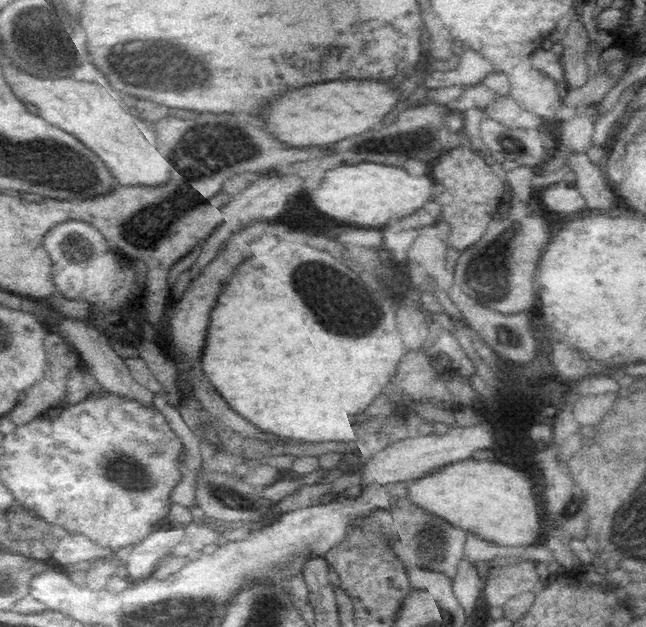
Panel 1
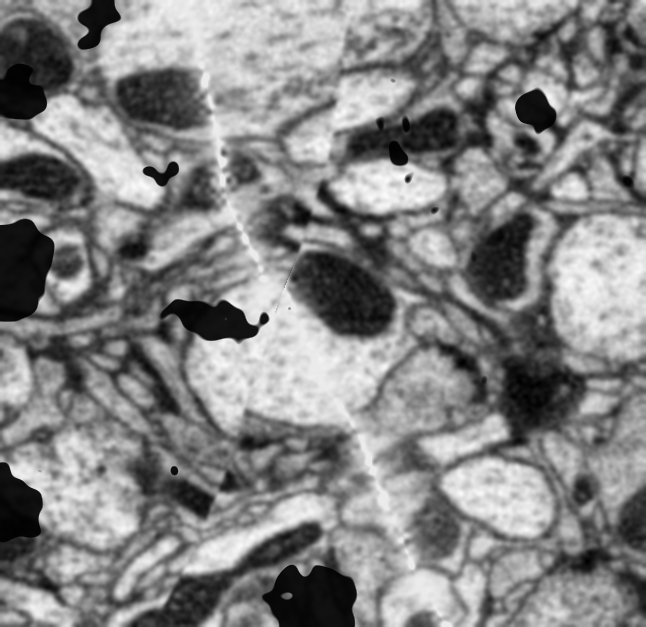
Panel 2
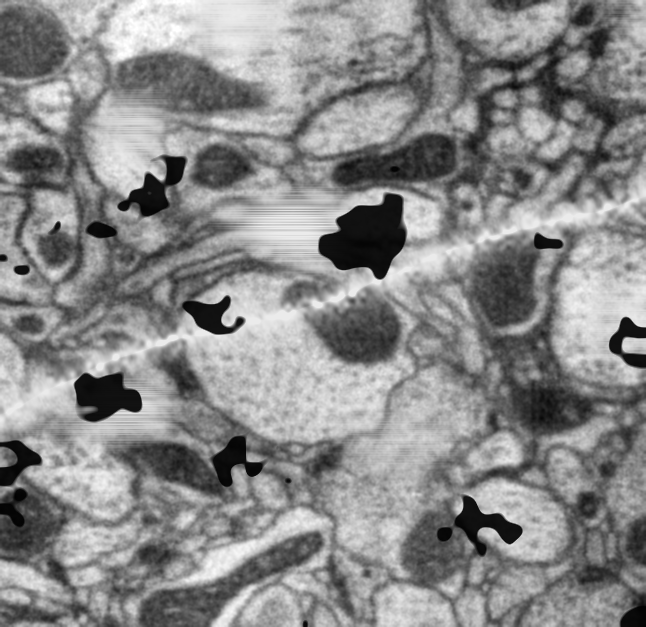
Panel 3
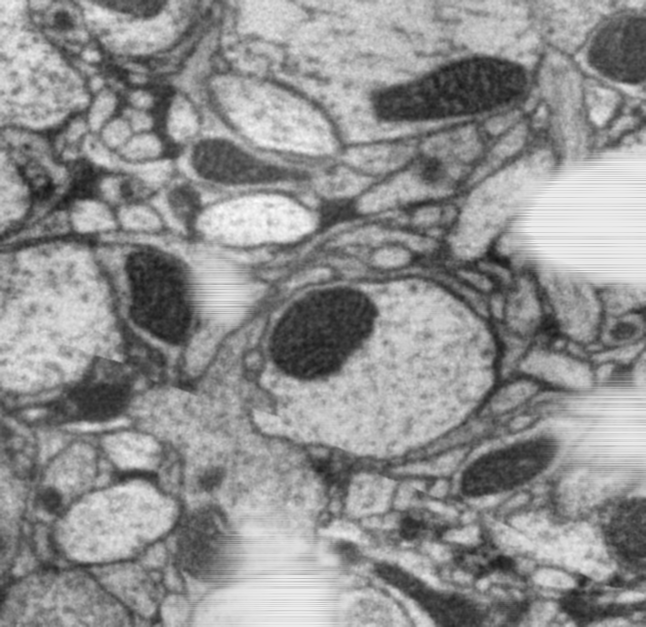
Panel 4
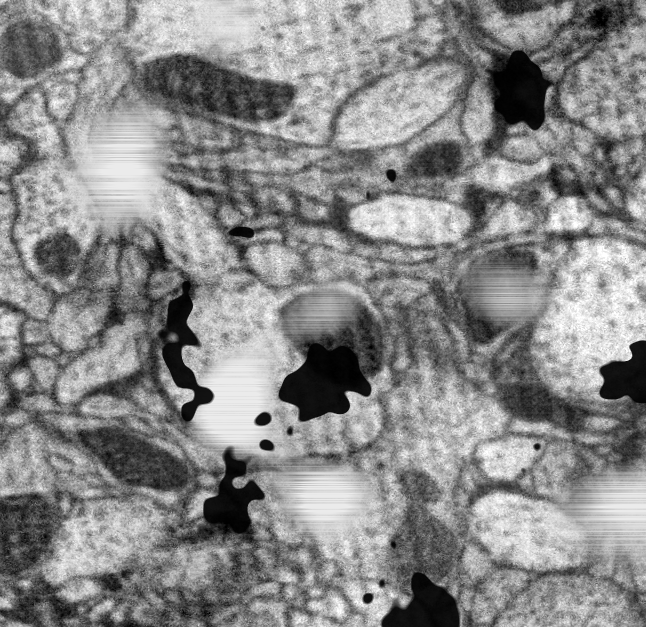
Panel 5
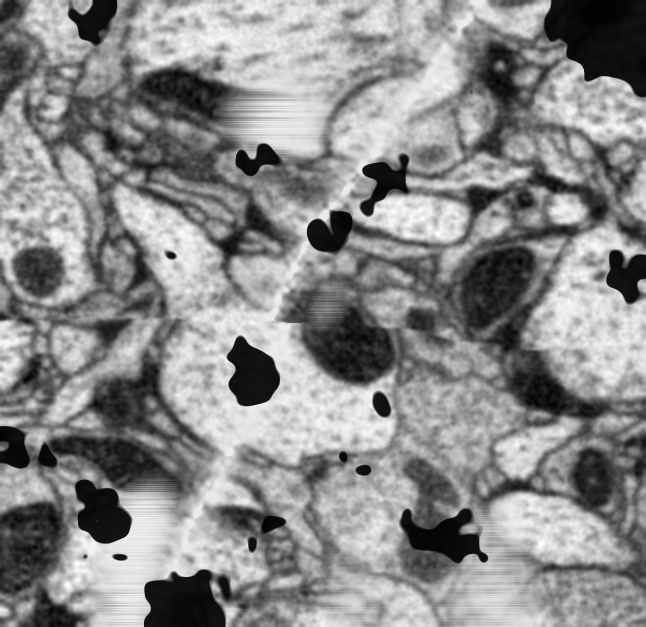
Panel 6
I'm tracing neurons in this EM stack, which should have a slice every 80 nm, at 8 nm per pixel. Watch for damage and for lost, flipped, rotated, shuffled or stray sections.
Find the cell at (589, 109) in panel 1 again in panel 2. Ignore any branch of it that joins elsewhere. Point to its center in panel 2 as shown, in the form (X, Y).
(586, 133)

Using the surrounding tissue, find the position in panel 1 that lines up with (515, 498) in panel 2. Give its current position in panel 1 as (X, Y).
(506, 508)

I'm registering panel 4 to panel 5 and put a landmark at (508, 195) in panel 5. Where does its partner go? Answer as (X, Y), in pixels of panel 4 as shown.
(150, 200)

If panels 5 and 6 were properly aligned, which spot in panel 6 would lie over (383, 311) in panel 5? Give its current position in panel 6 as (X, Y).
(378, 303)

